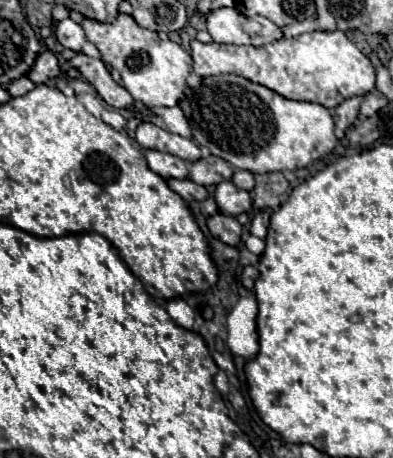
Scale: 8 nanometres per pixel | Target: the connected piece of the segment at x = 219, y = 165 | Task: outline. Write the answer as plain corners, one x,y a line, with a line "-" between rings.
208,156
190,164
190,180
202,186
212,186
212,184
232,180
232,174
234,168
218,156

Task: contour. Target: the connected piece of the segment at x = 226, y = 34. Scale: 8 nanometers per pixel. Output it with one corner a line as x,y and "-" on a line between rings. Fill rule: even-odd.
234,8
212,10
206,26
214,42
226,42
236,46
242,46
242,44
262,46
284,38
282,30
268,18
262,18
262,16
246,18

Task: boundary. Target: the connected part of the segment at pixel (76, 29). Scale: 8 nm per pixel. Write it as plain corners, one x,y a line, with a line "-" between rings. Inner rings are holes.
70,18
58,22
56,28
54,28
54,34
56,34
58,42
60,42
64,48
70,48
70,50
74,50
74,52
82,52
84,44
88,42
82,26
76,24
76,22
70,20

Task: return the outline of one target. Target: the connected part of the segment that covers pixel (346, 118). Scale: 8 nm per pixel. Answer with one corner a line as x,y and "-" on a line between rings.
364,96
348,98
348,100
344,100
340,106
336,106
336,108
330,110
330,112
332,112
332,118
334,118
334,122
336,122
336,128
338,128
340,132
348,130
348,128
356,122
358,110
360,110
360,104
362,104
362,98
364,98

